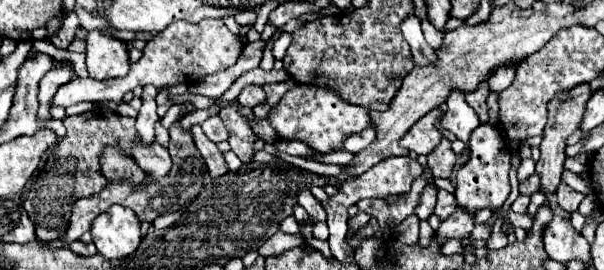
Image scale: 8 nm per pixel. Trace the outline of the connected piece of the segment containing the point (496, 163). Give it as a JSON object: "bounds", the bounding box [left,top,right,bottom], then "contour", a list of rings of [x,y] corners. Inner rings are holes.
{"bounds":[456,125,512,215],"contour":[[[480,125],[472,133],[468,147],[470,147],[470,161],[456,175],[458,207],[462,207],[464,211],[470,211],[472,215],[482,209],[490,209],[494,215],[498,215],[498,211],[502,209],[504,201],[510,195],[508,171],[510,171],[512,155],[510,151],[506,151],[506,143],[502,143],[502,135],[492,125]]]}

